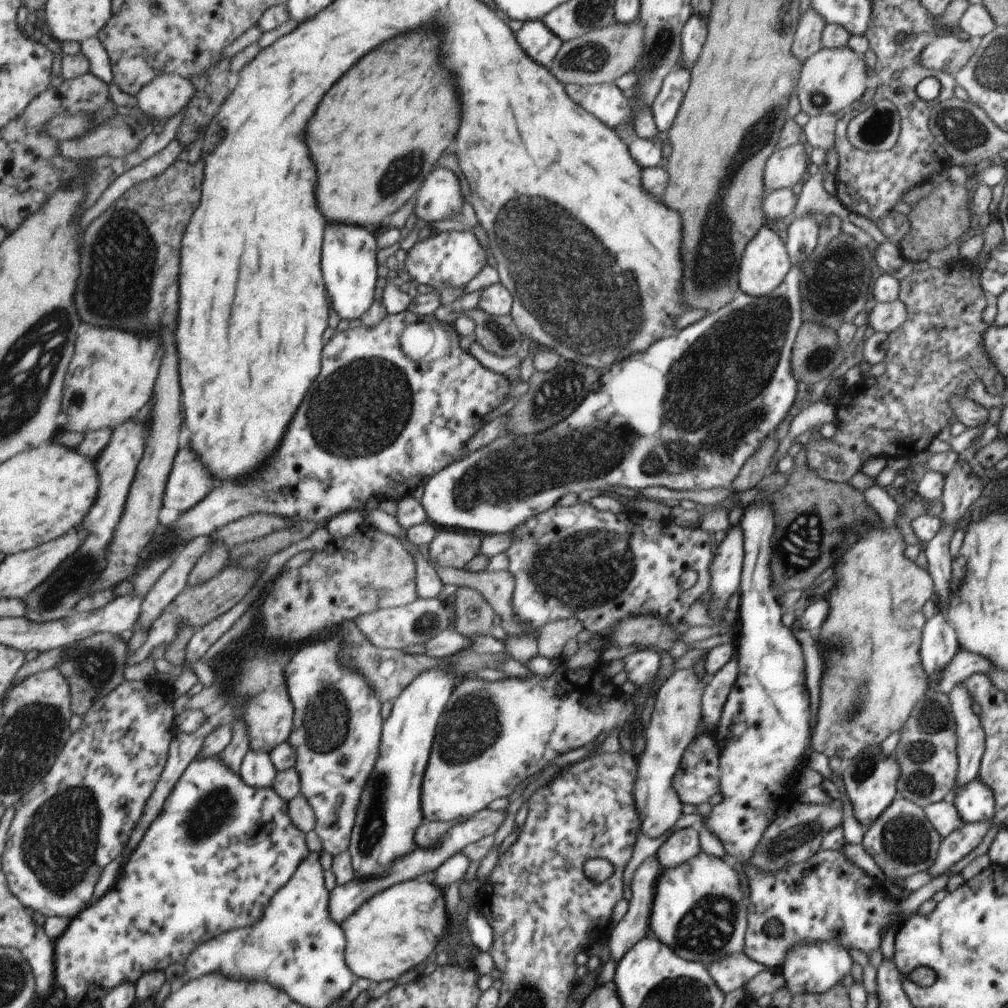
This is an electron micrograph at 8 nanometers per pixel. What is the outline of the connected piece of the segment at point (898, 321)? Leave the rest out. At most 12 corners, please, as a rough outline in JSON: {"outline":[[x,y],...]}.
{"outline":[[899,299],[877,303],[867,321],[874,332],[898,331],[909,310]]}

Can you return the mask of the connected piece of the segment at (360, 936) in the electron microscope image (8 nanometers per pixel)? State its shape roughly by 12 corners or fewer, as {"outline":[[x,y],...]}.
{"outline":[[426,878],[374,894],[343,924],[355,978],[398,978],[443,942]]}

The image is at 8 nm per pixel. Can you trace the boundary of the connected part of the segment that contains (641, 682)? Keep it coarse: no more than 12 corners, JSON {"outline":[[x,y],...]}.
{"outline":[[658,650],[627,656],[624,671],[638,688],[648,686],[660,669]]}

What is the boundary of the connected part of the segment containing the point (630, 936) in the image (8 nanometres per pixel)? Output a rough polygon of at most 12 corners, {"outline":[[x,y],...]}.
{"outline":[[657,854],[636,869],[625,916],[609,933],[610,956],[620,959],[649,934]]}

